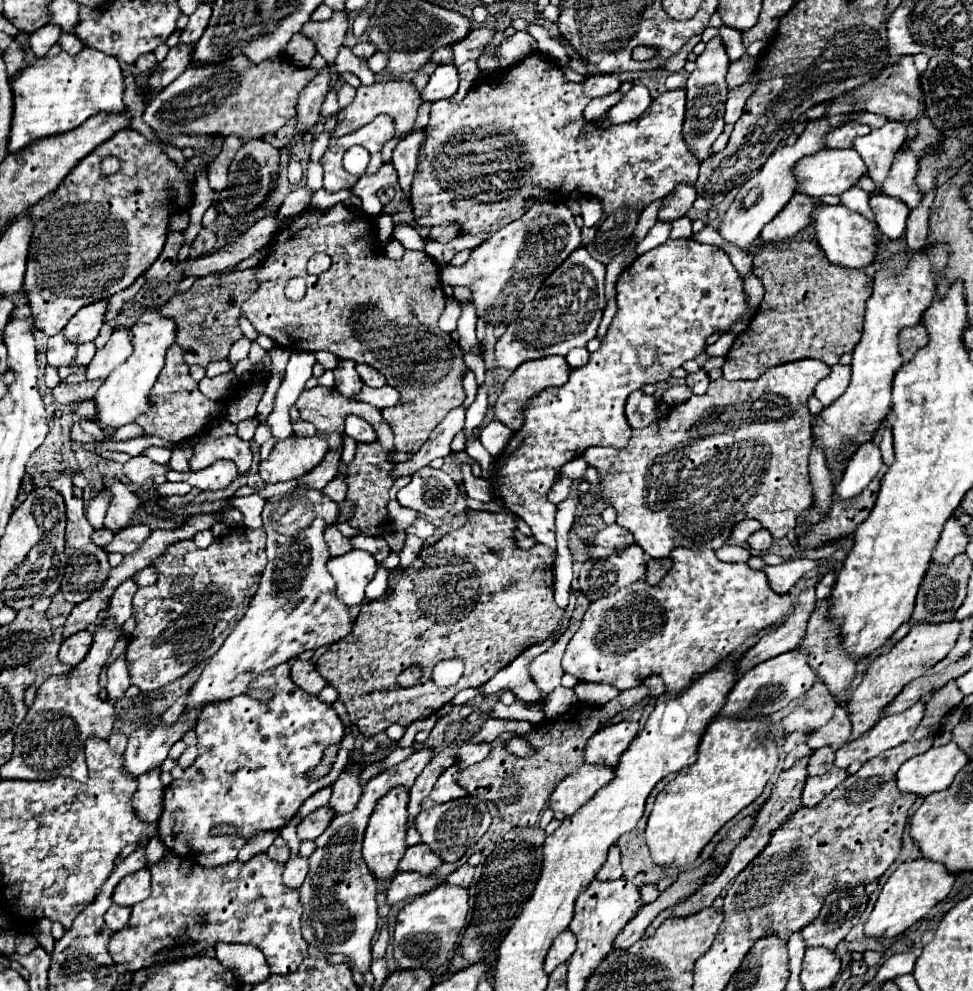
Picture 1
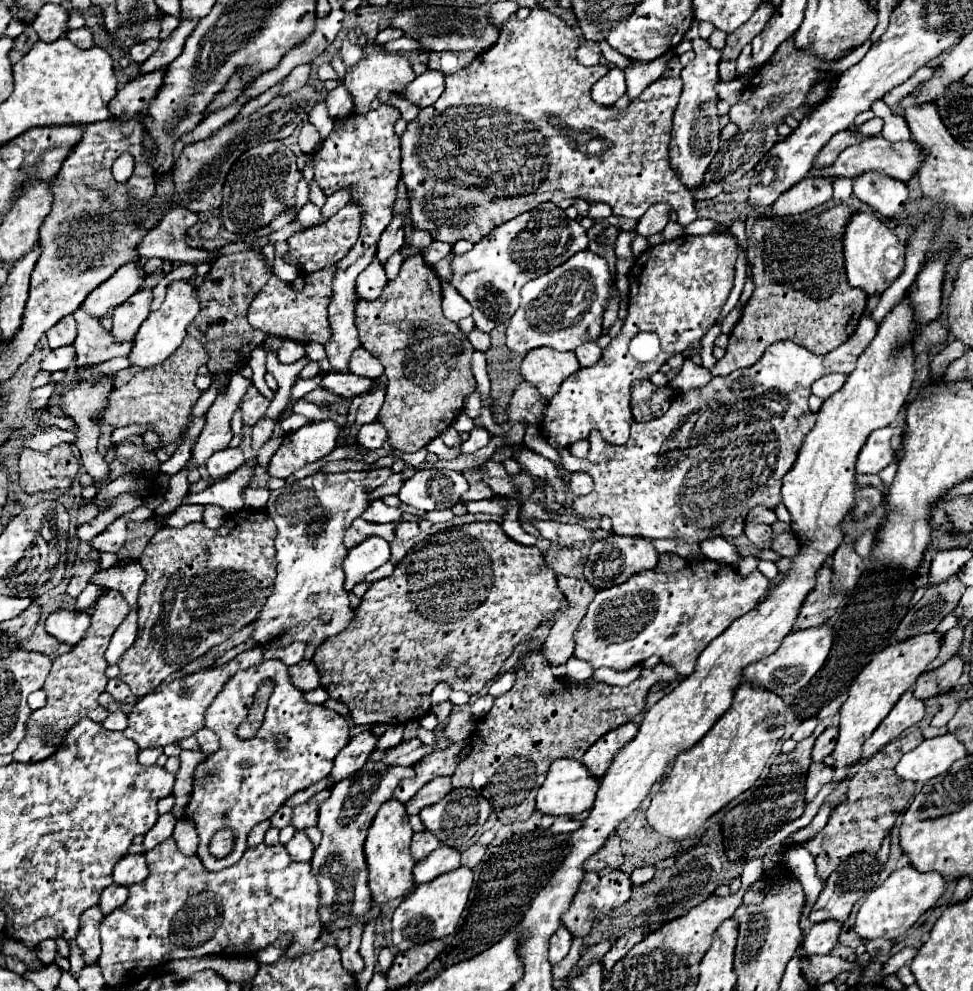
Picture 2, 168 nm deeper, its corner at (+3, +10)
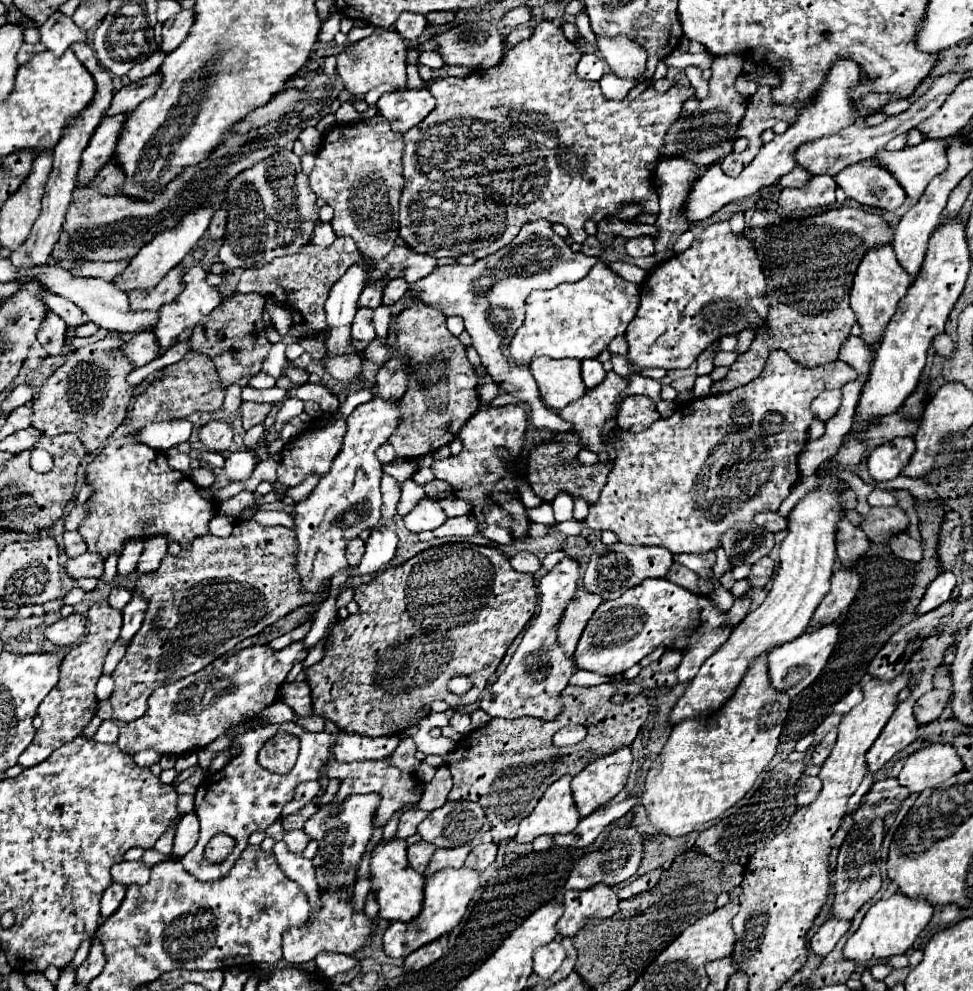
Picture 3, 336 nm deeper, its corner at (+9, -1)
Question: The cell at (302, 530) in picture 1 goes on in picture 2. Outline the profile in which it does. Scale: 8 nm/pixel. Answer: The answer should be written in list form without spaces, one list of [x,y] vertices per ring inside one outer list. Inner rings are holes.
[[[376,468],[370,472],[316,472],[306,480],[292,484],[288,488],[272,490],[270,500],[266,504],[268,514],[278,524],[278,538],[276,538],[276,560],[278,560],[278,576],[274,580],[272,596],[264,604],[258,620],[254,622],[256,632],[252,640],[258,642],[262,648],[270,646],[286,646],[292,642],[324,642],[330,636],[342,632],[354,616],[354,610],[348,602],[348,592],[344,590],[344,558],[348,550],[344,546],[344,532],[352,524],[354,518],[362,516],[364,510],[370,506],[370,492],[382,486],[392,472],[388,468]]]

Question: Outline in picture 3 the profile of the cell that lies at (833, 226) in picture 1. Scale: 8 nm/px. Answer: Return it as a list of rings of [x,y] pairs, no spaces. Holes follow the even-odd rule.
[[[878,245],[866,251],[862,263],[858,265],[858,271],[854,275],[852,291],[850,291],[850,307],[858,317],[858,323],[862,325],[862,339],[878,349],[882,333],[890,321],[890,317],[896,313],[898,301],[906,295],[912,279],[898,263],[894,251],[890,245]]]

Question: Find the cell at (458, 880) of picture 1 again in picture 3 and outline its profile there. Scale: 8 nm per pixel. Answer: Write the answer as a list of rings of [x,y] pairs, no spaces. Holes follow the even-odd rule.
[[[480,843],[480,845],[476,845],[470,851],[470,855],[466,857],[464,867],[474,869],[474,871],[484,871],[496,859],[496,849],[498,849],[498,843]]]

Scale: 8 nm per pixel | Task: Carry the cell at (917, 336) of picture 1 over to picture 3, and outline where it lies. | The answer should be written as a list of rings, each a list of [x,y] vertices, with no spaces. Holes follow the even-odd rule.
[[[940,333],[940,335],[936,335],[936,337],[932,339],[932,347],[934,347],[934,351],[936,351],[938,355],[950,357],[952,351],[954,351],[954,341],[952,341],[946,333]]]

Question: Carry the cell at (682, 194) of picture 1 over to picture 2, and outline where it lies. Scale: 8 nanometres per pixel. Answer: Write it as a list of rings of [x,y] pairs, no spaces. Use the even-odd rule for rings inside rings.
[[[656,204],[652,208],[648,208],[648,212],[640,218],[638,226],[636,226],[636,234],[648,238],[652,234],[658,234],[664,230],[664,226],[668,224],[670,214],[668,214],[668,204]]]

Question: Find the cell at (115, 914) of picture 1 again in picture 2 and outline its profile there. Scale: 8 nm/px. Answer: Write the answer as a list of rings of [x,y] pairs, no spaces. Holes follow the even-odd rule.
[[[110,884],[108,888],[102,890],[100,896],[100,910],[102,914],[110,914],[112,910],[120,908],[128,898],[128,888],[120,886],[120,884]]]

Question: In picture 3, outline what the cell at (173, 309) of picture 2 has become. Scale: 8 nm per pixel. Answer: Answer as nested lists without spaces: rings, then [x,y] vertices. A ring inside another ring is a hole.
[[[192,267],[190,271],[186,271],[184,275],[184,291],[172,301],[172,303],[166,303],[158,309],[158,323],[156,327],[152,329],[152,333],[156,335],[158,339],[158,345],[160,345],[160,353],[166,353],[178,339],[178,335],[182,335],[182,331],[186,329],[192,329],[198,325],[198,321],[208,315],[218,303],[220,303],[220,295],[216,291],[216,287],[210,287],[206,283],[206,271],[202,267]]]

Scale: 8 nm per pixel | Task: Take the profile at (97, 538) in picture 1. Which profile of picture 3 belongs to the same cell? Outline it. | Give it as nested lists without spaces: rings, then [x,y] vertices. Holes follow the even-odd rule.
[[[78,531],[64,533],[64,551],[68,557],[78,557],[86,553],[86,543],[82,543],[82,535],[78,535]]]

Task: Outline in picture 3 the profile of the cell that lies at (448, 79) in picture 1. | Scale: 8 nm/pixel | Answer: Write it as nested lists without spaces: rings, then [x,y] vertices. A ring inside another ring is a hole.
[[[428,89],[384,93],[376,103],[378,111],[390,121],[392,129],[398,133],[406,133],[410,127],[416,127],[422,119],[428,117],[434,105],[436,99],[430,95]]]

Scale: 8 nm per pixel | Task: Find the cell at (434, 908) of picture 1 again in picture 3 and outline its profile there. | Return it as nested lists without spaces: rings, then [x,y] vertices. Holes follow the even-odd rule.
[[[442,869],[426,879],[426,889],[424,889],[424,903],[422,911],[414,917],[414,921],[394,921],[386,931],[384,931],[384,951],[388,957],[408,957],[416,949],[420,949],[426,943],[436,941],[438,937],[450,933],[462,919],[474,891],[480,885],[480,873],[472,869]]]

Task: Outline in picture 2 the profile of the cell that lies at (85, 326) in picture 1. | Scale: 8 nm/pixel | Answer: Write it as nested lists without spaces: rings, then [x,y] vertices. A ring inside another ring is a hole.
[[[130,262],[118,268],[110,280],[100,284],[96,292],[88,294],[88,300],[84,300],[82,308],[88,308],[96,318],[104,316],[110,308],[116,308],[124,300],[128,300],[132,294],[136,294],[142,288],[142,282],[148,274],[144,272],[142,264]]]

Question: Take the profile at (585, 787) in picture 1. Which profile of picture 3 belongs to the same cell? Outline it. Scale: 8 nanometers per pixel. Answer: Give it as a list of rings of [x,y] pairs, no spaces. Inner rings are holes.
[[[564,775],[544,791],[534,811],[522,819],[516,833],[518,843],[534,841],[538,835],[572,833],[576,829],[576,825],[580,823],[580,815],[572,799],[570,781],[572,777]]]

